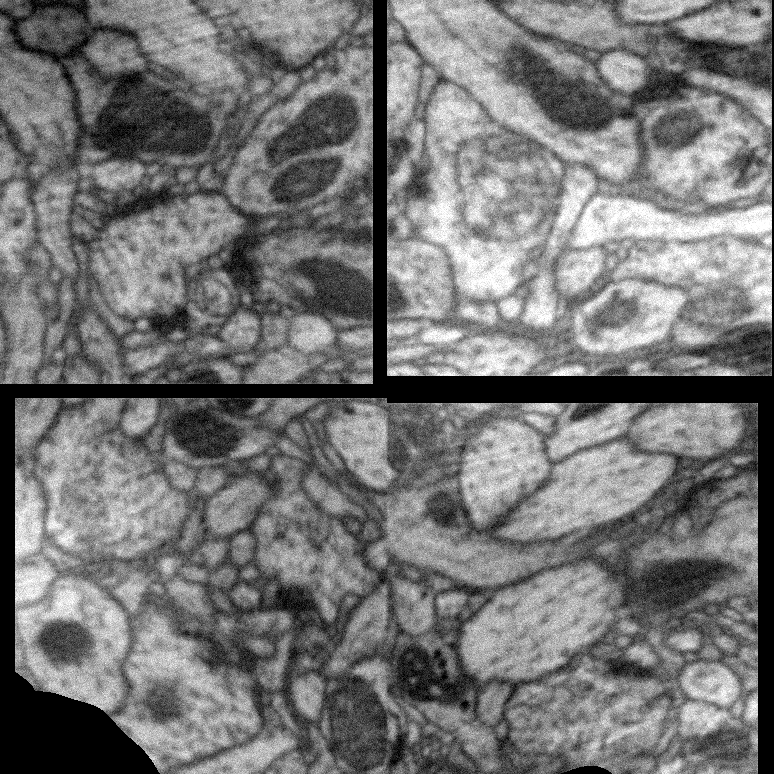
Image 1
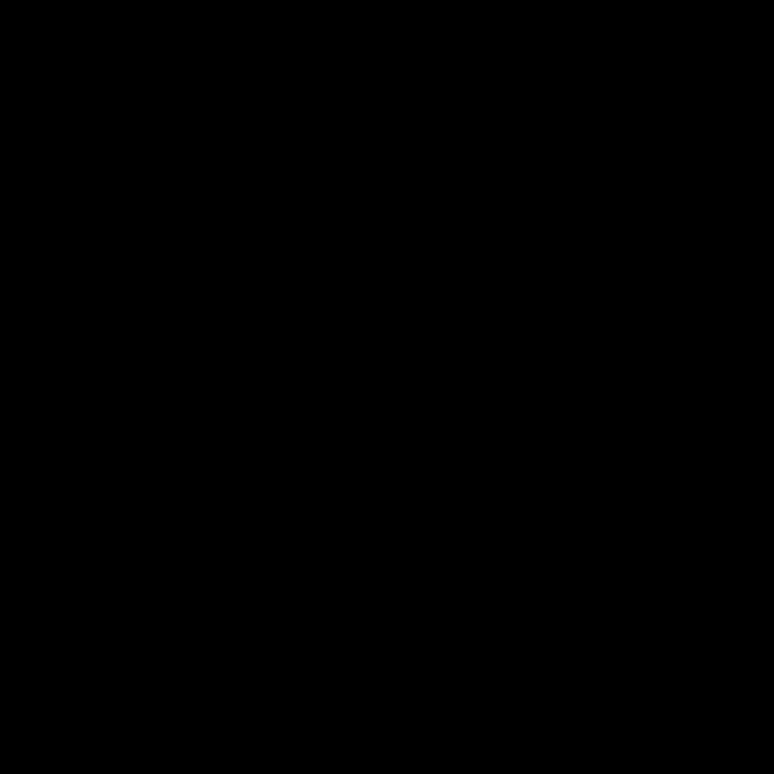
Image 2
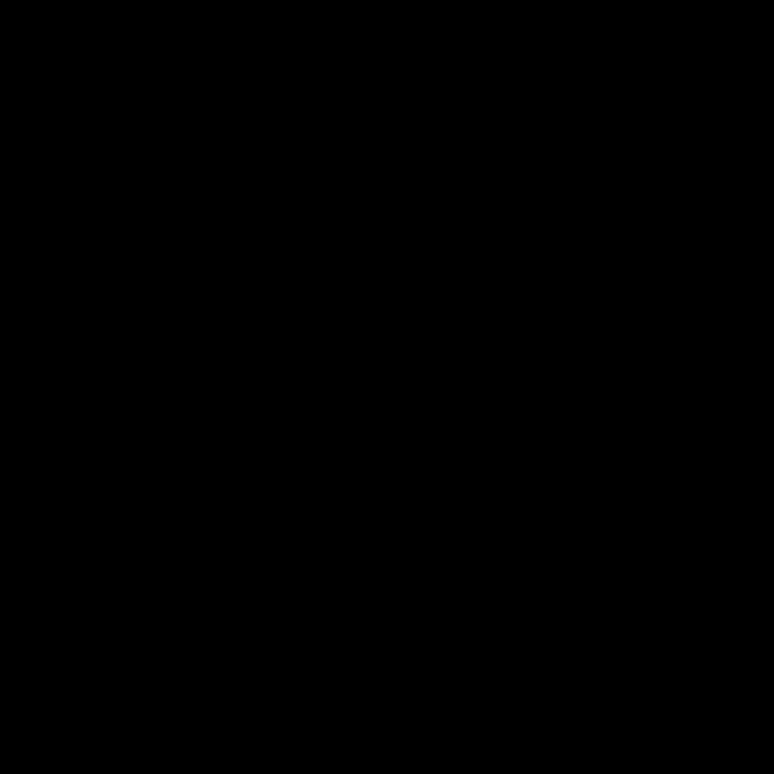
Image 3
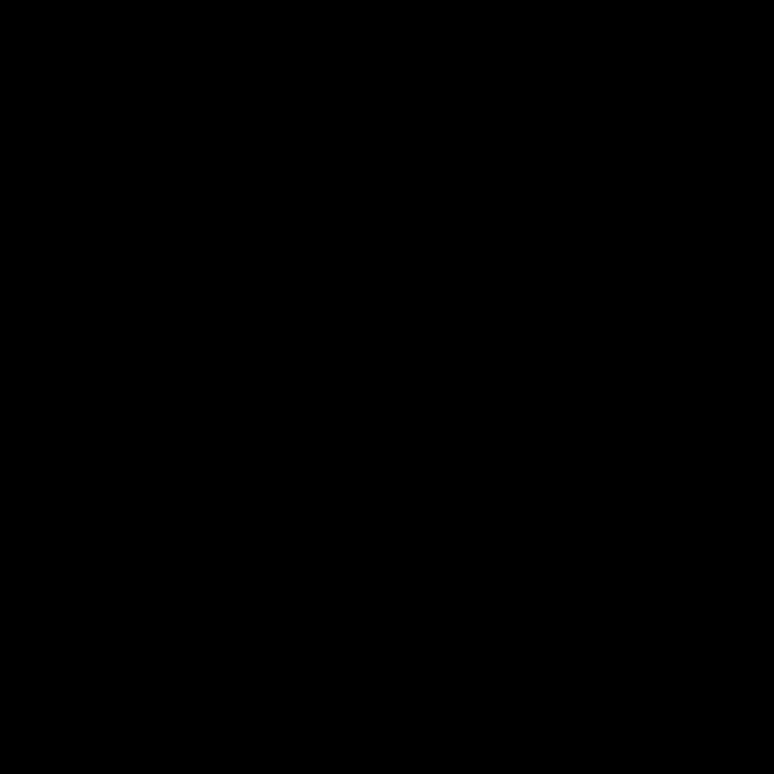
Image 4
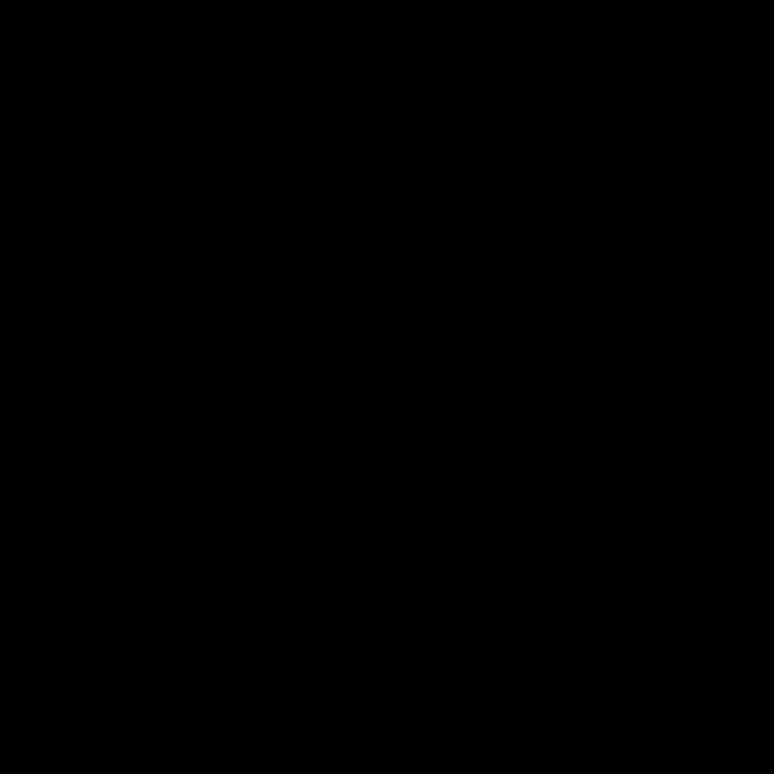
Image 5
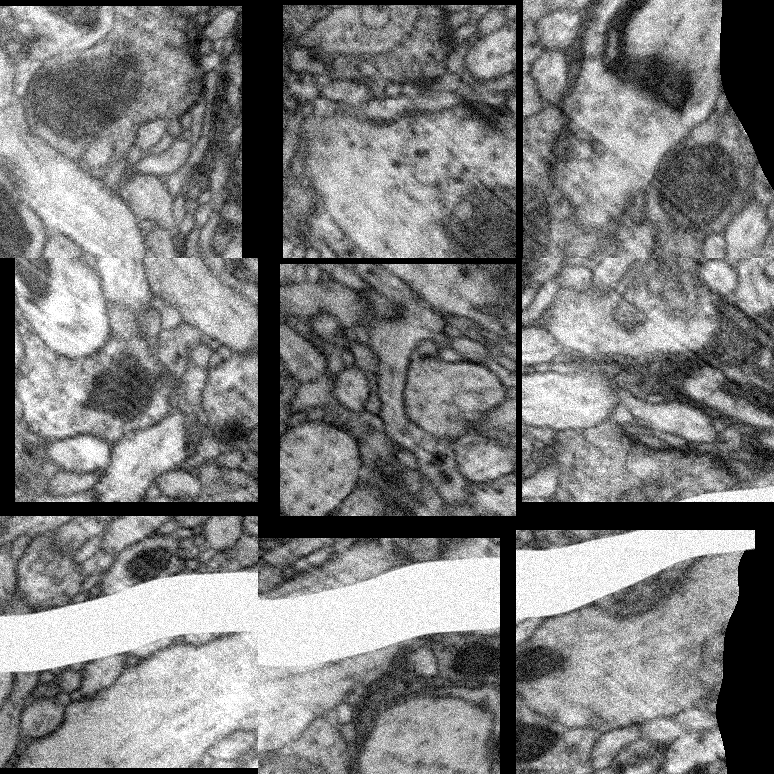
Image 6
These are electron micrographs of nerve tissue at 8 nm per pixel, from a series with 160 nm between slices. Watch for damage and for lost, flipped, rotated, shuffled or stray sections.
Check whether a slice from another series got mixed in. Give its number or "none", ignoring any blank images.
none

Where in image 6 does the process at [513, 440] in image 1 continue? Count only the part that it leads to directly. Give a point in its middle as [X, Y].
[446, 397]

